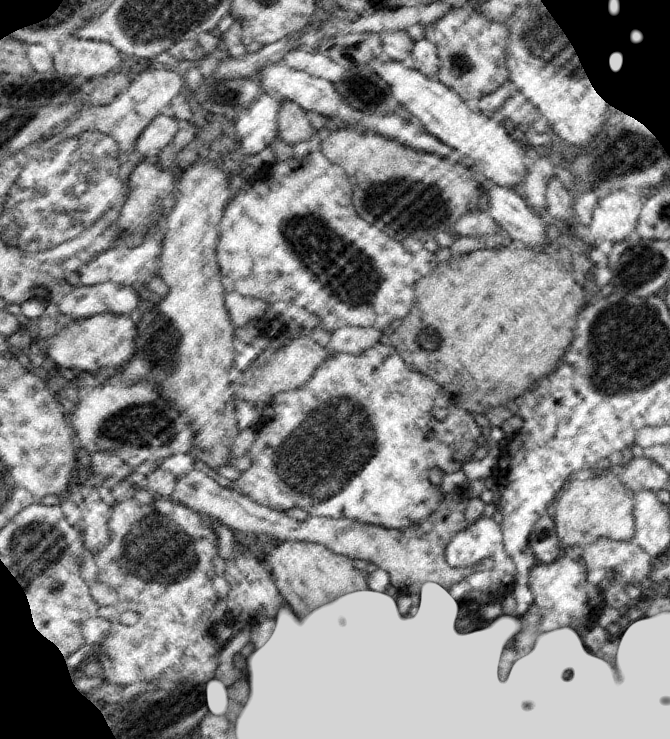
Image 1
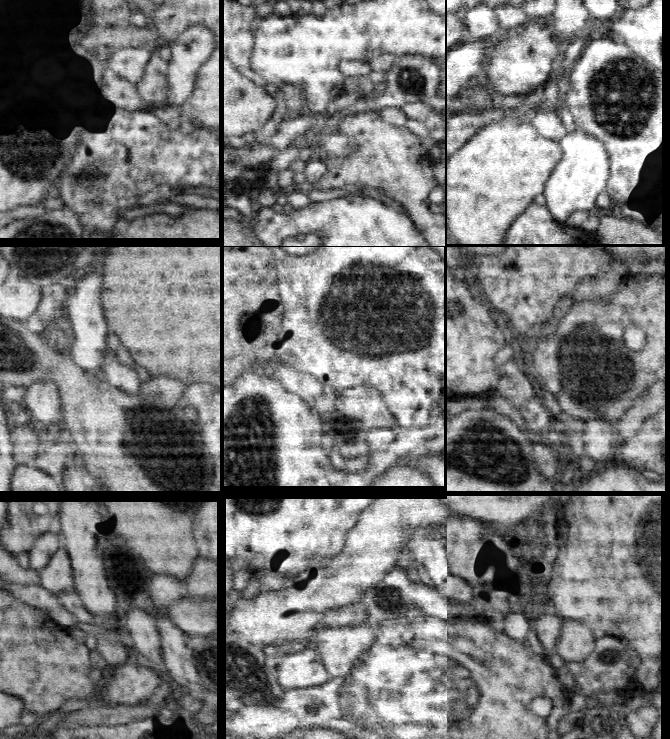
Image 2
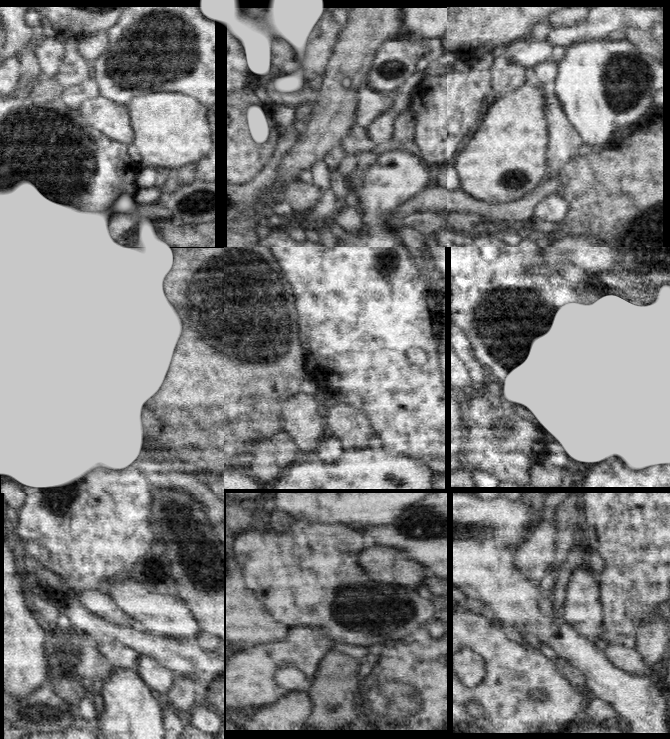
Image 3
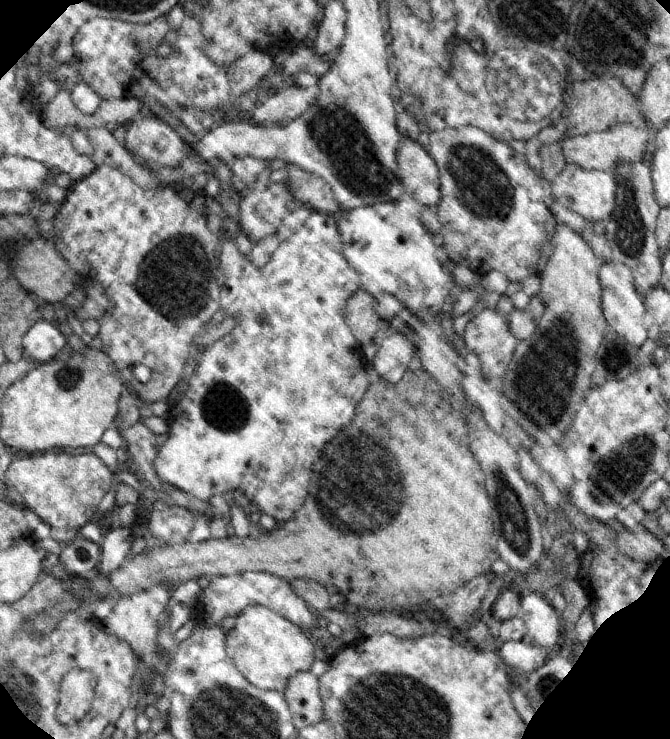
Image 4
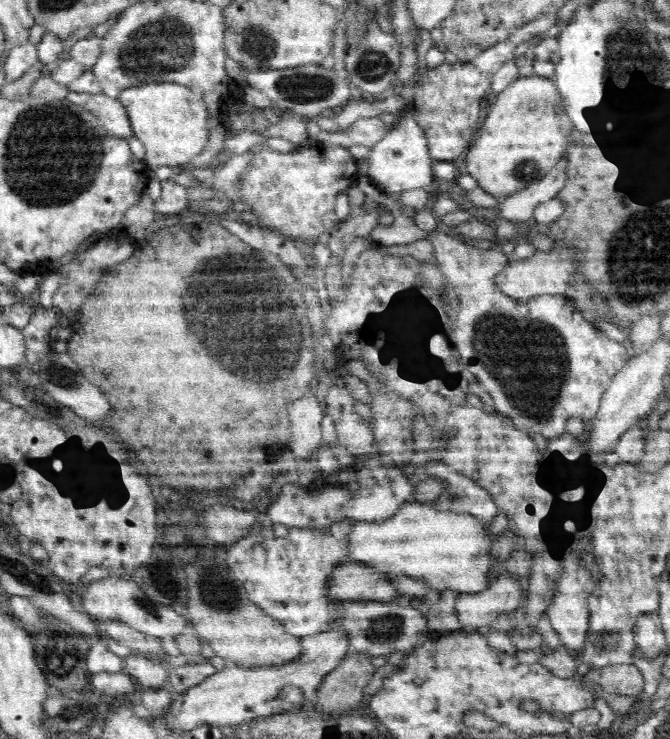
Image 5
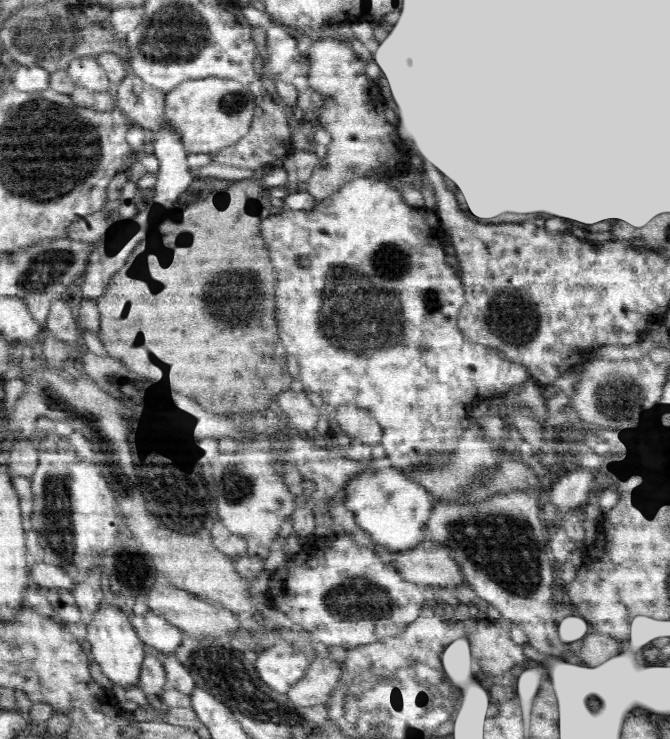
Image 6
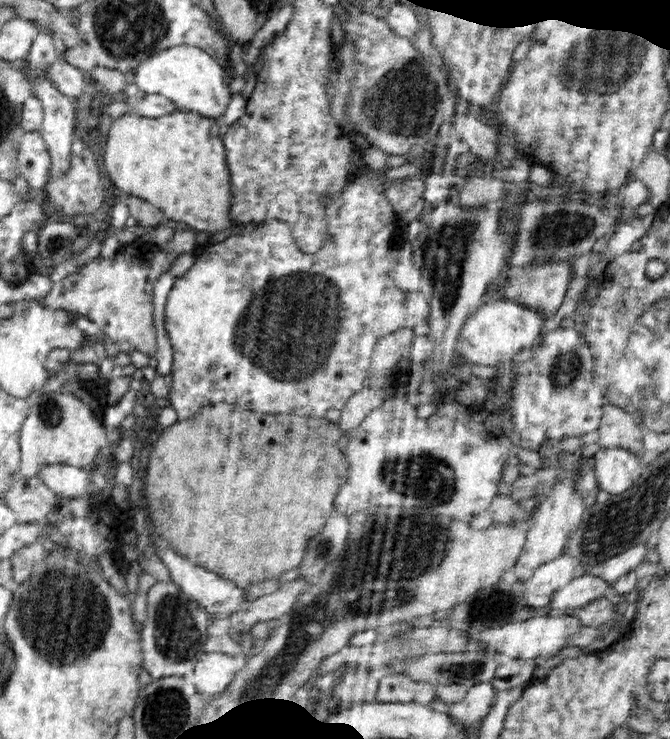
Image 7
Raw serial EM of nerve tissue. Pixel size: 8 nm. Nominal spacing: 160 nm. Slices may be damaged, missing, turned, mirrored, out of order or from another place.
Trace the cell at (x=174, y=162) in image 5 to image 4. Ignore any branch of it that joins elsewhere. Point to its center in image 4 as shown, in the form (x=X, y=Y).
(x=268, y=649)

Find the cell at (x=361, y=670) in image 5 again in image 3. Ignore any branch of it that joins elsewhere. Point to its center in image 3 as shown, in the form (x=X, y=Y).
(x=338, y=678)

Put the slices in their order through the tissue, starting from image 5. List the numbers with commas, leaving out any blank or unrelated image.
5, 3, 4, 6, 7, 2, 1

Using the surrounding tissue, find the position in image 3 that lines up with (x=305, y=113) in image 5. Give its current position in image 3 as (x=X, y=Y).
(x=308, y=120)

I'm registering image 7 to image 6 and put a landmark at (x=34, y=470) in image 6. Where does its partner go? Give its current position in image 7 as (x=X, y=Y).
(x=376, y=684)

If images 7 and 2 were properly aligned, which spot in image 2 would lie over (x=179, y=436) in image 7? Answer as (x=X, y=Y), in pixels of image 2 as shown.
(x=238, y=228)

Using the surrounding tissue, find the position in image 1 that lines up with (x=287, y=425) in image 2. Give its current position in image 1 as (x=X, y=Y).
(x=326, y=292)

